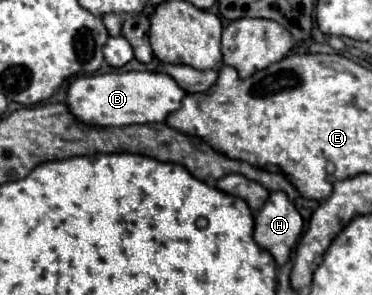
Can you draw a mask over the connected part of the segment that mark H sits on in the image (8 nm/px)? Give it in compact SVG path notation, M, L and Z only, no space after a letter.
M271 192L263 208L255 216L255 242L271 252L275 262L283 266L291 248L303 230L301 214L289 202L285 192Z

